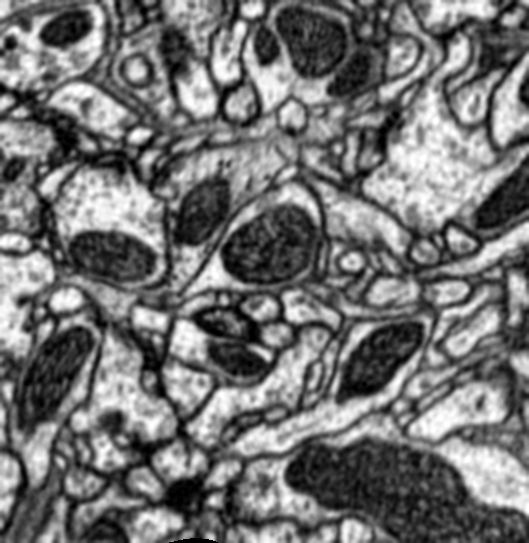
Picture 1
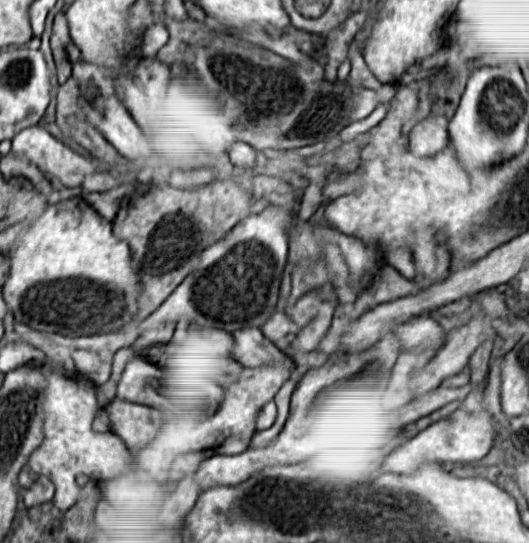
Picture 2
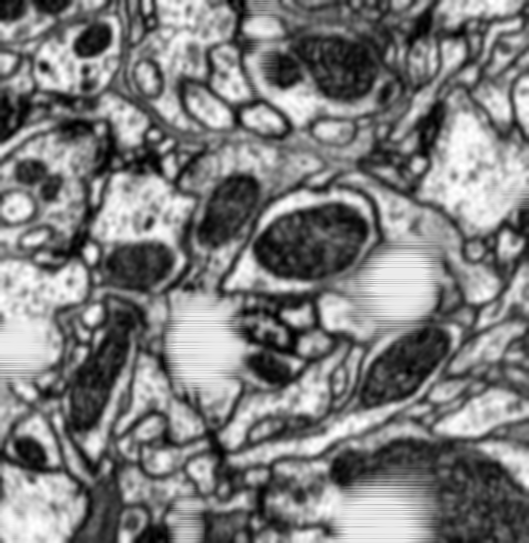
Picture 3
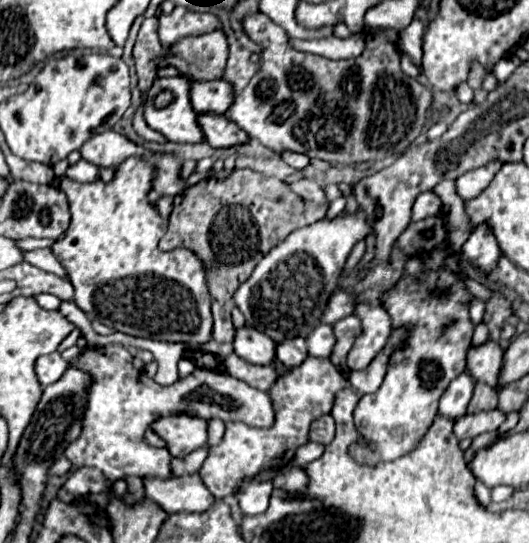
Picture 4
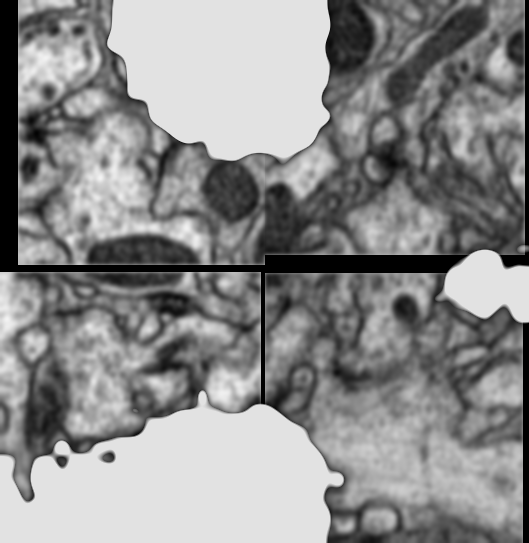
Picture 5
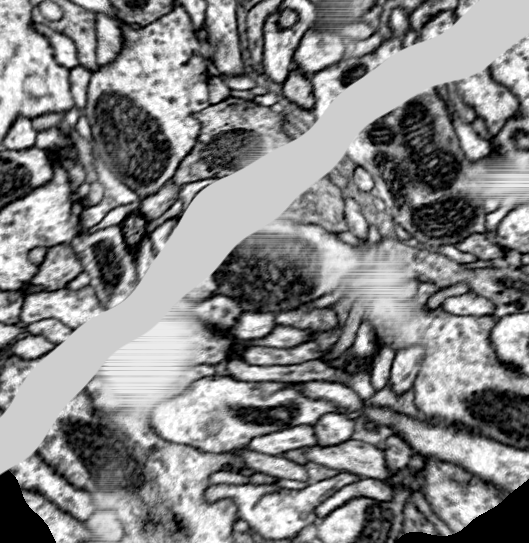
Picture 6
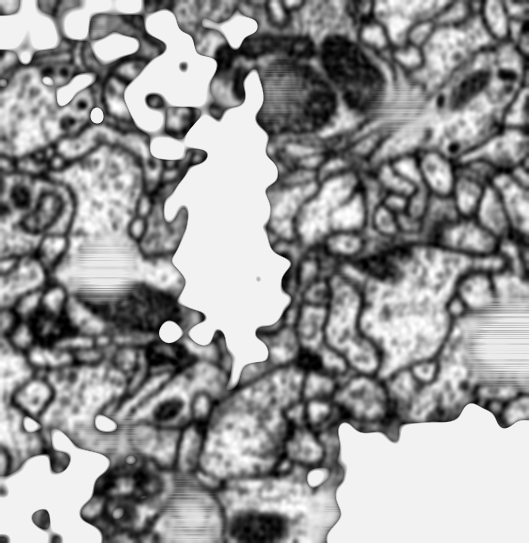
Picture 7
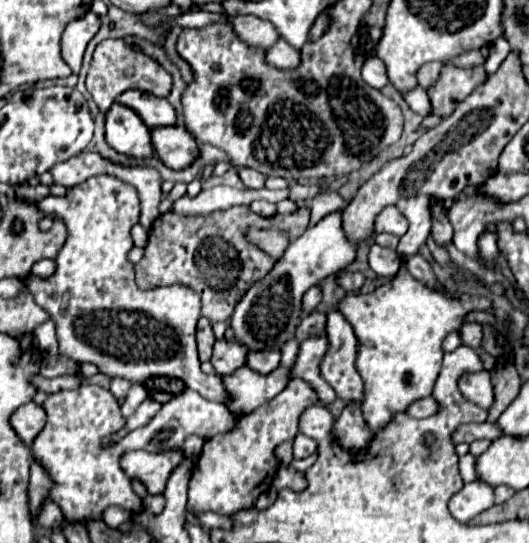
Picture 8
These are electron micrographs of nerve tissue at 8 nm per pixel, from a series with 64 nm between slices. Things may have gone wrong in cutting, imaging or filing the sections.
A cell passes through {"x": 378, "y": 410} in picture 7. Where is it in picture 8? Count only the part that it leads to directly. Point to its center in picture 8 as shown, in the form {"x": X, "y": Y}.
{"x": 350, "y": 430}

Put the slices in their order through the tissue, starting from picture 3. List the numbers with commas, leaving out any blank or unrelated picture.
3, 1, 2, 6, 4, 5, 8, 7

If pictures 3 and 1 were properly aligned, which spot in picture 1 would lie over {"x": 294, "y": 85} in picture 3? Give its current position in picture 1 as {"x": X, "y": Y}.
{"x": 276, "y": 67}

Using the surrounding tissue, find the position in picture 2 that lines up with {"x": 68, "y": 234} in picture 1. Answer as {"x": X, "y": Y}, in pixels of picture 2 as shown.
{"x": 22, "y": 287}

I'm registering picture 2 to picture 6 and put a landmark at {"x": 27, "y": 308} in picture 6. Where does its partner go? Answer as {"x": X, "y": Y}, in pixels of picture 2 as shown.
{"x": 150, "y": 467}

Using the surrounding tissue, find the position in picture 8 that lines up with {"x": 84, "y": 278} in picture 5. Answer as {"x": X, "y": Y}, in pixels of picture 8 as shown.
{"x": 86, "y": 356}

